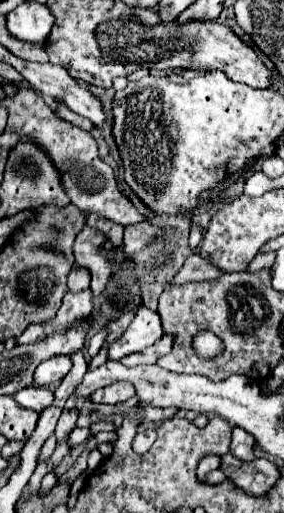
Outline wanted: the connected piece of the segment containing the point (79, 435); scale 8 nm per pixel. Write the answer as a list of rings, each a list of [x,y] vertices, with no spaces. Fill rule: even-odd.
[[[76,427],[70,434],[69,434],[69,447],[73,448],[80,443],[84,442],[88,438],[92,437],[93,434],[91,433],[89,428],[79,428]]]

